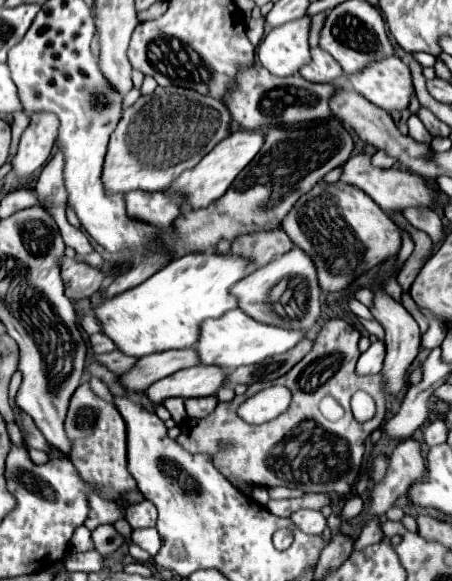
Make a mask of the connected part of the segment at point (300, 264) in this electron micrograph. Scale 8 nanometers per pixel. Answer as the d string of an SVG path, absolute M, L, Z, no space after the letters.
M293 248L263 268L247 274L243 280L239 280L239 284L235 284L235 288L231 288L231 294L239 300L239 308L247 312L247 316L279 328L309 330L321 314L321 288L317 282L317 270L313 260L309 260L309 256L299 248Z

